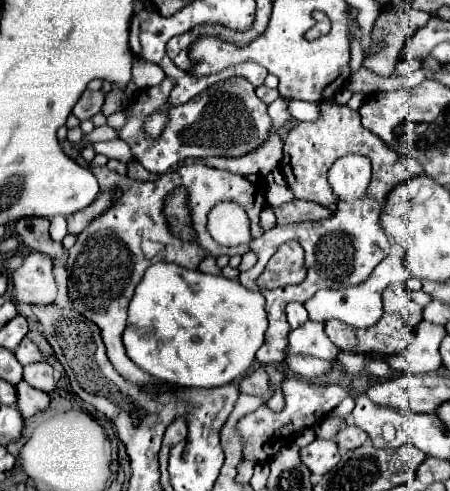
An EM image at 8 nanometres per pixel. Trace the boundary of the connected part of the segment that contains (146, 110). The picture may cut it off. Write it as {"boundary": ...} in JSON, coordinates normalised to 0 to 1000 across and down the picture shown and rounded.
{"boundary":[[[367,155],[358,171],[349,171],[340,179],[304,183],[300,200],[291,204],[291,216],[278,216],[282,248],[260,269],[264,281],[287,293],[296,322],[331,350],[367,354],[367,350],[376,350],[380,338],[389,338],[407,322],[540,318],[540,314],[562,310],[571,297],[580,297],[593,285],[593,273],[602,265],[602,240],[593,232],[593,216],[571,200],[567,175],[558,175],[558,167],[549,167],[544,159],[531,159],[531,155],[487,167],[478,175],[464,175],[464,183],[433,196],[424,208],[380,220],[376,248],[371,248],[362,273],[349,285],[327,281],[318,273],[318,244],[336,228],[362,220],[384,175],[384,163]]]}

